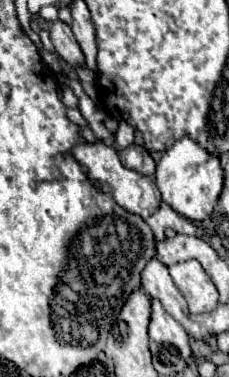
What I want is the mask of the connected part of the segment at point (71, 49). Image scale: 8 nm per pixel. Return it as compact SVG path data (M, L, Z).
M38 17L38 27L50 33L50 39L52 39L52 43L54 43L56 53L58 53L68 65L72 65L72 67L76 67L76 65L80 65L80 63L84 65L84 55L82 55L82 51L80 51L76 39L74 39L74 35L72 35L72 29L70 29L66 23L62 23L60 19L56 19L56 21L46 21L44 17Z

